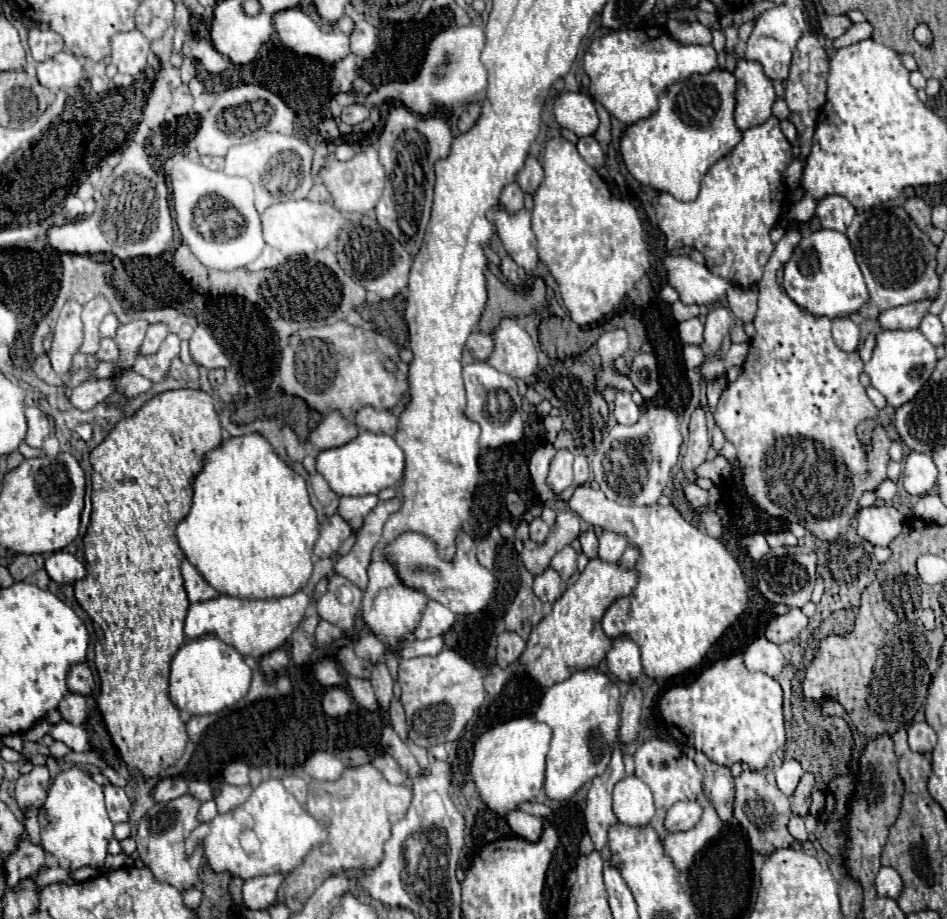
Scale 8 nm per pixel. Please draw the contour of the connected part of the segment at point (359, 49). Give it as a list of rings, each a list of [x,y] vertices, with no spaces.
[[[358,22],[350,34],[350,50],[356,56],[372,58],[378,52],[378,30],[368,22]]]

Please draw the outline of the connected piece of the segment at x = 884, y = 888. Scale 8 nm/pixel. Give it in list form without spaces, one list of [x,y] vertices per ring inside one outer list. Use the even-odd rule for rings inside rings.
[[[880,868],[876,876],[876,890],[880,896],[888,898],[898,898],[902,892],[902,878],[894,868]]]

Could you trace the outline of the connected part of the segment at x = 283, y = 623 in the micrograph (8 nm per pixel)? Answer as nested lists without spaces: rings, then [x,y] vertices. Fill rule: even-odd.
[[[302,590],[292,596],[274,600],[240,600],[230,596],[218,596],[214,600],[192,604],[188,608],[184,634],[188,640],[196,640],[196,636],[204,634],[216,634],[226,644],[232,644],[244,658],[262,658],[268,652],[280,648],[288,640],[288,636],[300,626],[308,604],[310,596]]]

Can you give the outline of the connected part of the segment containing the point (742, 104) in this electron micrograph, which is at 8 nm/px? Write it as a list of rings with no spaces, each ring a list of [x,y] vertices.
[[[740,58],[734,70],[734,78],[738,80],[734,120],[736,126],[744,132],[752,126],[764,124],[772,116],[776,94],[772,82],[766,78],[758,62]]]

